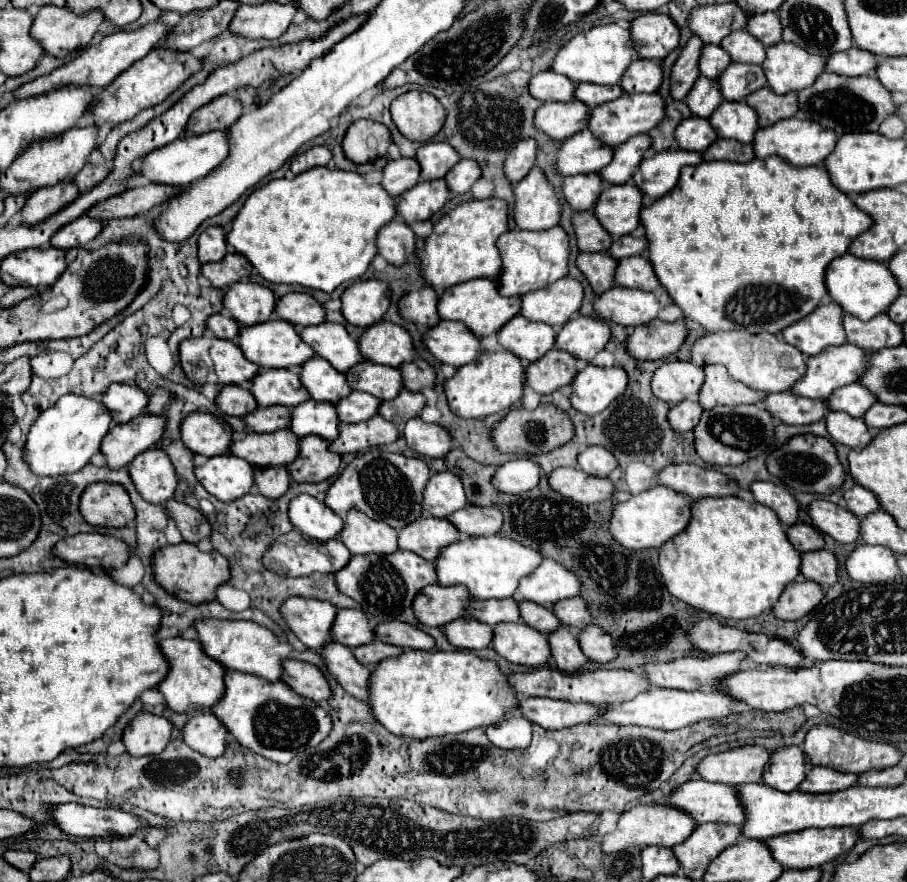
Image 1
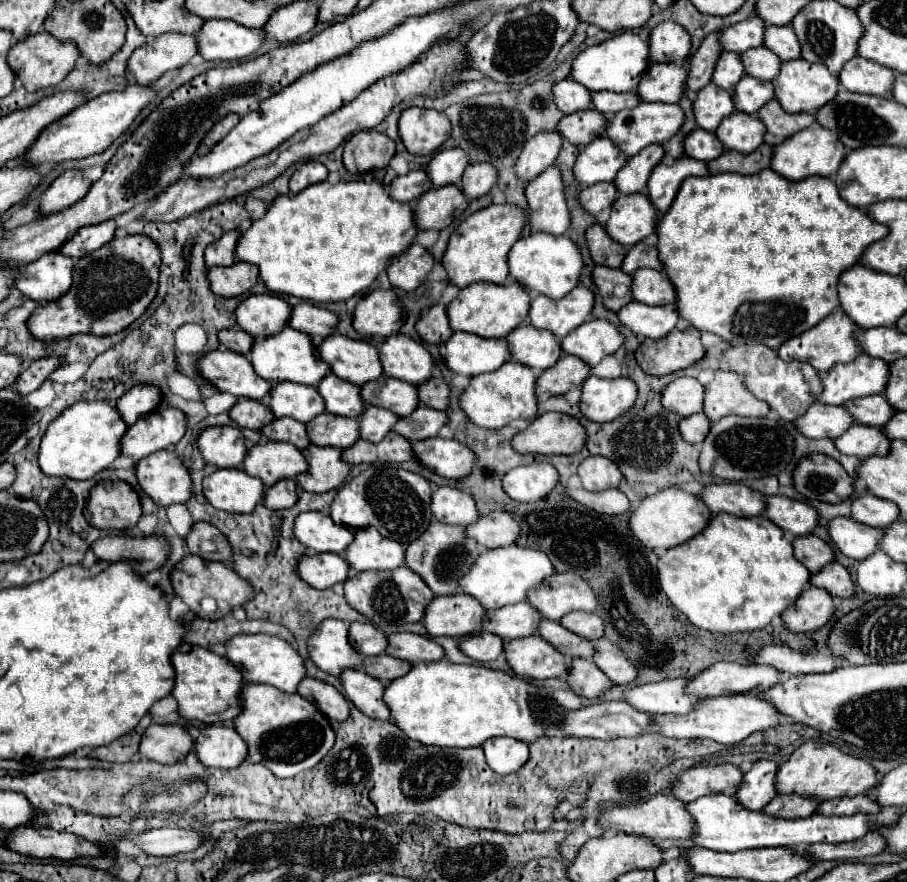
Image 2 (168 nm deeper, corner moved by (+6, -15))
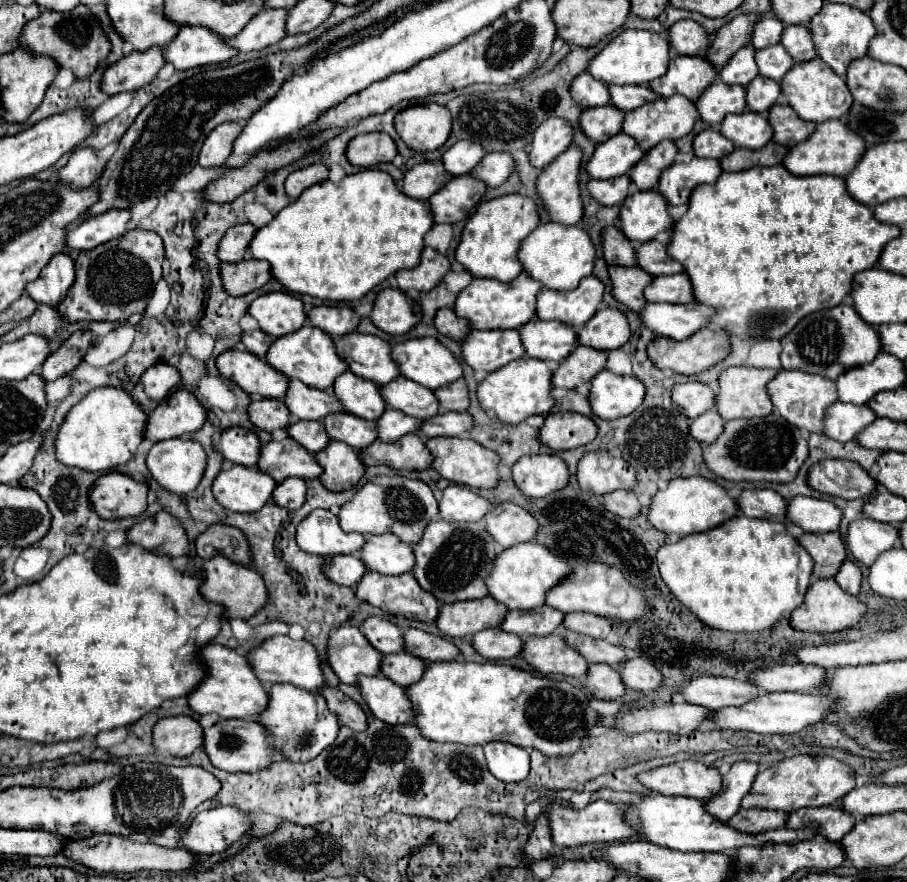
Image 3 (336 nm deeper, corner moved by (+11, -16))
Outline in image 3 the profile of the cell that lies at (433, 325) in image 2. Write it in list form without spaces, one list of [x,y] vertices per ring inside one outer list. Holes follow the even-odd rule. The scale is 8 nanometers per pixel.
[[[440,308],[436,312],[436,318],[434,318],[434,326],[438,328],[440,334],[444,336],[450,336],[454,340],[466,340],[468,332],[470,332],[470,326],[468,326],[468,320],[466,318],[458,318],[456,312],[452,308]]]

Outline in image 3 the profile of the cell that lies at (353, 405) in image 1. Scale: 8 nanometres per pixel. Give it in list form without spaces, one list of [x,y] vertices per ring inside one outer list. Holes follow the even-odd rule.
[[[388,408],[382,414],[382,418],[378,420],[378,438],[382,442],[396,442],[398,438],[402,438],[406,434],[416,434],[420,430],[420,424],[422,422],[416,420],[414,416]]]

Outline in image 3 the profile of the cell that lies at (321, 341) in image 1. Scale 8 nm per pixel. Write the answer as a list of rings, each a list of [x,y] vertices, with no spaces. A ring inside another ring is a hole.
[[[350,332],[336,338],[340,358],[348,360],[350,372],[376,384],[388,384],[400,376],[398,364],[392,360],[390,342],[380,336]]]

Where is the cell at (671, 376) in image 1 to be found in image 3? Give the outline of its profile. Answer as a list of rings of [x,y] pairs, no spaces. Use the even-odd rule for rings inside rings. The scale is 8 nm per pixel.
[[[686,382],[674,388],[672,402],[678,404],[688,418],[698,418],[716,404],[716,394],[700,382]]]

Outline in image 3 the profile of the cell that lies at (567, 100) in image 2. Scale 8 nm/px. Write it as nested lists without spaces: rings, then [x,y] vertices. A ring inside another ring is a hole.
[[[582,72],[574,82],[572,82],[572,98],[582,106],[582,108],[592,108],[592,106],[604,106],[610,102],[608,96],[608,86],[602,80],[592,78],[588,72]]]

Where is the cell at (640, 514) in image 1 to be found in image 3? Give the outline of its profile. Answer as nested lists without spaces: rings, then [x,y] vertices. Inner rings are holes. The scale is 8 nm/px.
[[[692,476],[692,478],[676,478],[668,484],[666,490],[660,490],[648,510],[648,520],[662,532],[688,536],[694,532],[706,532],[710,528],[720,526],[722,522],[734,518],[738,512],[738,504],[732,496],[728,496],[726,488],[704,478],[704,476]]]

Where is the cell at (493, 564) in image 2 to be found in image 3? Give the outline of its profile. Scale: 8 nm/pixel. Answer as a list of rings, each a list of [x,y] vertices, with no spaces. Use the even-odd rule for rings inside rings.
[[[524,542],[504,550],[496,560],[494,568],[486,580],[490,596],[496,598],[500,604],[510,606],[528,606],[528,608],[510,608],[510,610],[532,610],[546,604],[546,592],[560,584],[560,580],[568,578],[572,572],[570,564],[564,558],[556,556],[550,548],[538,542]]]

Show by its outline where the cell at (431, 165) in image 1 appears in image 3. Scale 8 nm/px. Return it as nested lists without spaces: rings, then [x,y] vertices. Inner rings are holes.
[[[460,140],[442,156],[442,162],[452,176],[462,176],[472,172],[472,168],[484,158],[484,154],[486,152],[484,148],[480,148],[480,144],[472,140]]]

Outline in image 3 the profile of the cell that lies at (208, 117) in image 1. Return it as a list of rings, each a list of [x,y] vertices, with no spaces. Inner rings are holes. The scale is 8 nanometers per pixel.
[[[224,122],[218,128],[214,128],[202,146],[198,164],[202,168],[222,166],[232,154],[232,144],[236,136],[240,136],[240,132],[242,132],[242,124],[238,122]]]

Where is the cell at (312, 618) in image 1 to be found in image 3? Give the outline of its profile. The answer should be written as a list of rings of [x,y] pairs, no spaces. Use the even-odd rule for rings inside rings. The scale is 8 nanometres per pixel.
[[[342,626],[330,634],[328,664],[344,684],[358,686],[358,676],[376,676],[380,660],[382,654],[356,626]]]

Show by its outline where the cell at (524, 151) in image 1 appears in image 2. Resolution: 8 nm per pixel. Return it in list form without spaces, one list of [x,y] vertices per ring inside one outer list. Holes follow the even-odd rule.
[[[557,131],[539,133],[533,139],[529,139],[515,165],[517,177],[521,181],[531,181],[539,173],[543,173],[547,167],[551,167],[561,149],[561,141],[563,139]]]

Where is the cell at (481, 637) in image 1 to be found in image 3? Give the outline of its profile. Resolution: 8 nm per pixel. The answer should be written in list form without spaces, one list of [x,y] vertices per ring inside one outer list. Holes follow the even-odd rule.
[[[502,628],[482,630],[472,636],[472,646],[488,660],[506,660],[522,652],[522,636],[512,636]]]

